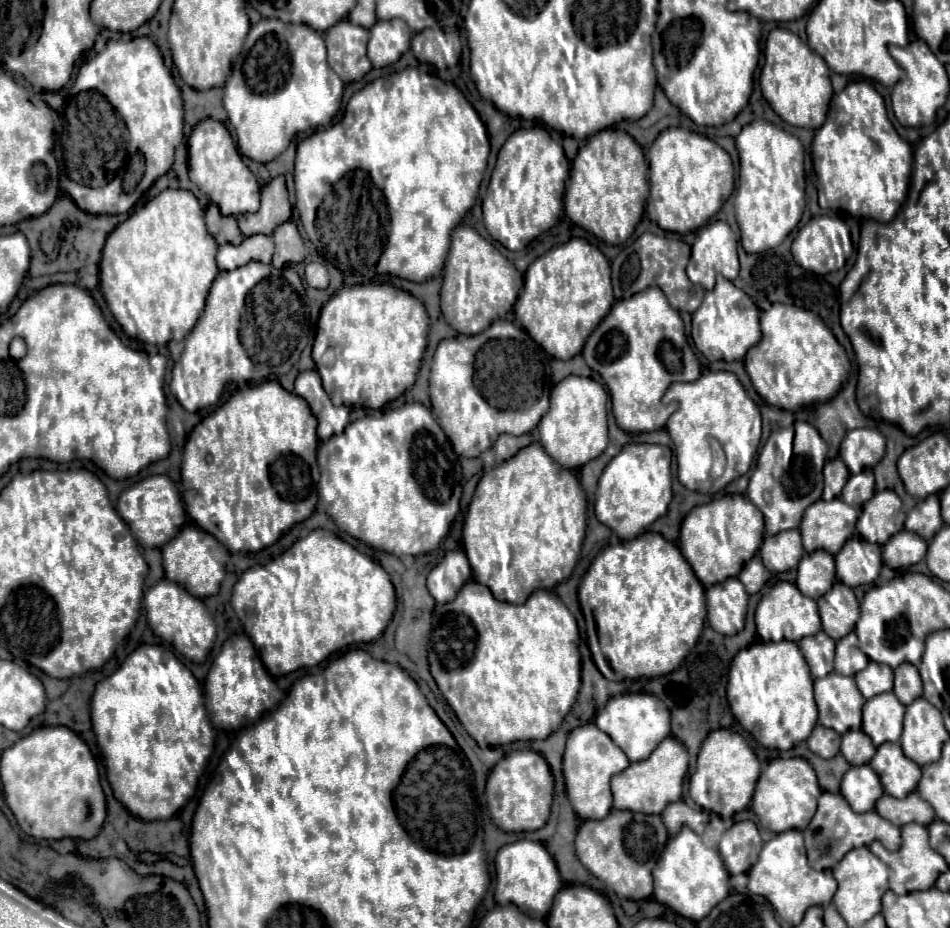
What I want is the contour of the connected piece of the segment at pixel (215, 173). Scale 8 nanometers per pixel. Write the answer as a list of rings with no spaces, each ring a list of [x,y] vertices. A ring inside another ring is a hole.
[[[206,118],[192,130],[188,138],[188,170],[190,180],[220,208],[222,216],[238,216],[258,210],[260,186],[242,162],[228,128],[220,120]]]

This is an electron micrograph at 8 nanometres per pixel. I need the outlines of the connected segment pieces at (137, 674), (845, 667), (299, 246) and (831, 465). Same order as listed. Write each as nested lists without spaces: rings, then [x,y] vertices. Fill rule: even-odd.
[[[158,644],[136,648],[112,676],[96,684],[92,694],[92,726],[100,752],[106,758],[106,776],[116,800],[142,820],[172,818],[194,794],[196,772],[204,770],[214,750],[214,728],[204,706],[202,686],[172,650]]]
[[[854,632],[836,642],[836,672],[844,676],[854,676],[862,668],[866,668],[868,656],[858,648],[858,638]]]
[[[288,220],[288,222],[282,222],[280,226],[276,226],[276,230],[272,234],[272,240],[276,244],[272,266],[282,268],[286,264],[304,260],[304,242],[302,242],[294,222]]]
[[[832,458],[824,466],[824,500],[834,500],[840,496],[850,472],[840,458]]]

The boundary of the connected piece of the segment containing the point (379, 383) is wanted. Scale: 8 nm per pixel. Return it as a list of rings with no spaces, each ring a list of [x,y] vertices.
[[[389,283],[342,286],[320,310],[312,357],[334,405],[378,410],[416,382],[427,336],[426,308],[412,294]]]

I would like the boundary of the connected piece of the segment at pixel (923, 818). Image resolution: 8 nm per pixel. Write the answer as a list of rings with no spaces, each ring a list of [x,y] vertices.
[[[910,792],[906,798],[894,798],[884,794],[876,802],[876,812],[894,826],[904,826],[908,822],[928,826],[934,820],[934,810],[930,808],[930,804],[926,804],[926,800],[918,796],[918,792]]]

